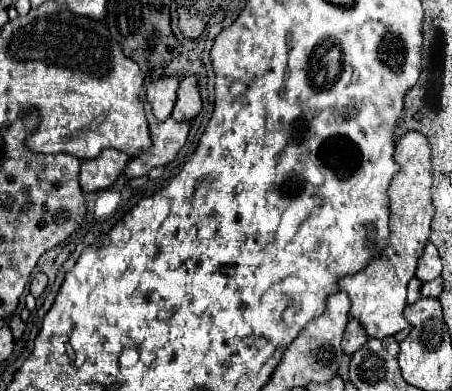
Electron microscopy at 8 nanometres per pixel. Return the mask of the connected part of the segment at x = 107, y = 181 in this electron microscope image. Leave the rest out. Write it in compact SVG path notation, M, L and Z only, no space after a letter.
M106 149L96 159L82 161L80 187L86 193L102 191L102 189L110 187L118 179L118 175L122 173L128 159L130 157L118 149Z

